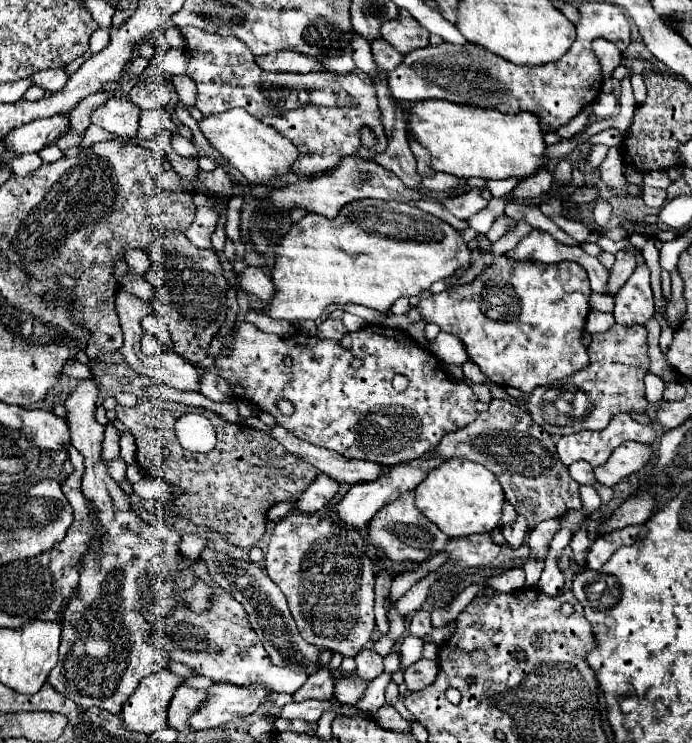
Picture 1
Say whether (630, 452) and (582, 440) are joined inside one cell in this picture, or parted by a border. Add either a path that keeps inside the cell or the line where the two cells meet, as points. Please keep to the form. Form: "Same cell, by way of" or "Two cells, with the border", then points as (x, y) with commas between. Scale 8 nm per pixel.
Two cells, with the border (594, 468), (605, 465), (613, 451), (621, 443), (625, 443), (625, 441), (636, 441), (637, 443), (651, 445)

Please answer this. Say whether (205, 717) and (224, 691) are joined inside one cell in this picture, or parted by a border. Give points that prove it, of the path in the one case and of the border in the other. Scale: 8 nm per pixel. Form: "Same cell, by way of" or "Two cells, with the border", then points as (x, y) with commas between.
Same cell, by way of (216, 706)

